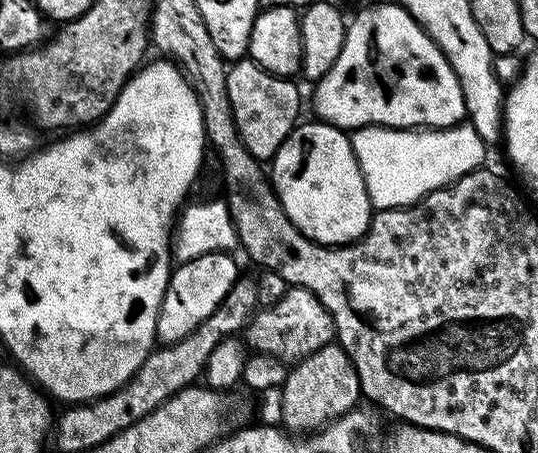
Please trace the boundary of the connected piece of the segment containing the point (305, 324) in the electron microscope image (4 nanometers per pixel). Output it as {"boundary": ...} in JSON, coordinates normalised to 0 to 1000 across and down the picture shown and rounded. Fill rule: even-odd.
{"boundary":[[[539,634],[502,680],[487,678],[463,709],[452,742],[470,777],[511,781],[532,799],[567,795],[586,773],[621,757],[619,704],[610,684],[567,636]]]}

